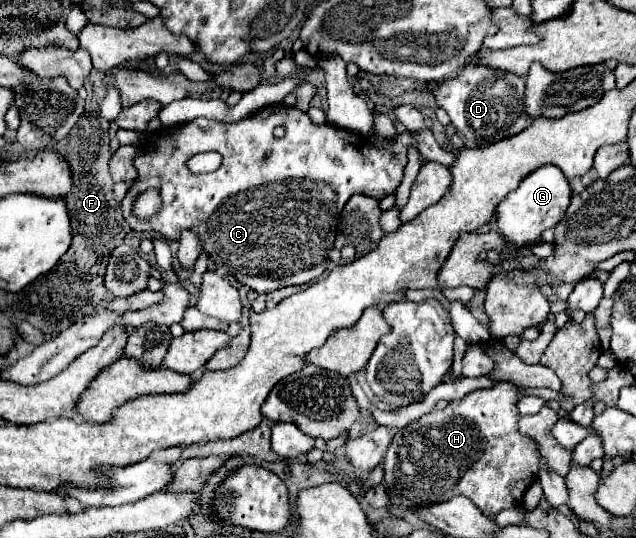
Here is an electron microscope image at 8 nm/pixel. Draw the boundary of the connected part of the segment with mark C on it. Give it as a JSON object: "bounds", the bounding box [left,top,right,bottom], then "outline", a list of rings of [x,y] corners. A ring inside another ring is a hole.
{"bounds":[121,103,415,293],"outline":[[[283,103],[267,105],[235,123],[219,123],[199,117],[189,123],[165,127],[165,131],[161,129],[137,151],[133,159],[137,179],[121,201],[121,209],[127,225],[137,233],[159,233],[159,237],[167,241],[177,241],[181,231],[195,231],[203,251],[219,269],[227,267],[227,275],[231,275],[243,287],[249,287],[257,293],[269,293],[291,285],[311,283],[327,271],[329,251],[335,243],[337,219],[343,205],[355,193],[365,193],[375,199],[383,199],[385,195],[393,193],[401,183],[403,167],[407,163],[407,149],[411,145],[415,145],[413,135],[403,133],[393,139],[387,149],[379,151],[369,143],[367,137],[361,139],[361,135],[353,135],[351,131],[337,129],[333,125],[317,127],[311,123],[307,113]],[[277,125],[285,127],[285,135],[281,139],[273,137],[273,129]],[[201,151],[221,153],[221,167],[207,175],[193,175],[187,171],[185,161]],[[269,151],[271,157],[265,159],[265,153]],[[145,189],[161,191],[163,209],[157,215],[157,225],[153,221],[139,223],[131,213],[133,197]]]}

